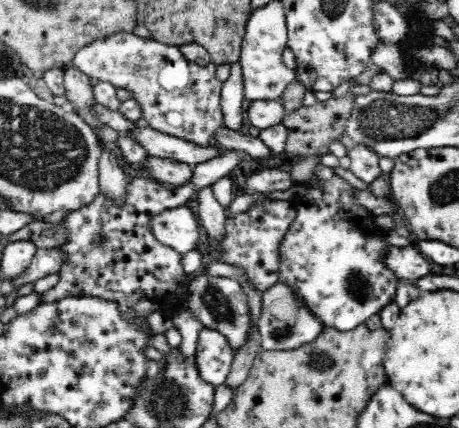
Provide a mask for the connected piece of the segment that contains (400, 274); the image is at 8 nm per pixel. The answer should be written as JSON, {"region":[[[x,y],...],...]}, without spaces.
{"region":[[[414,244],[406,247],[389,246],[384,263],[386,269],[394,271],[394,275],[399,280],[410,279],[411,281],[432,274],[432,266],[438,266],[422,257]]]}

